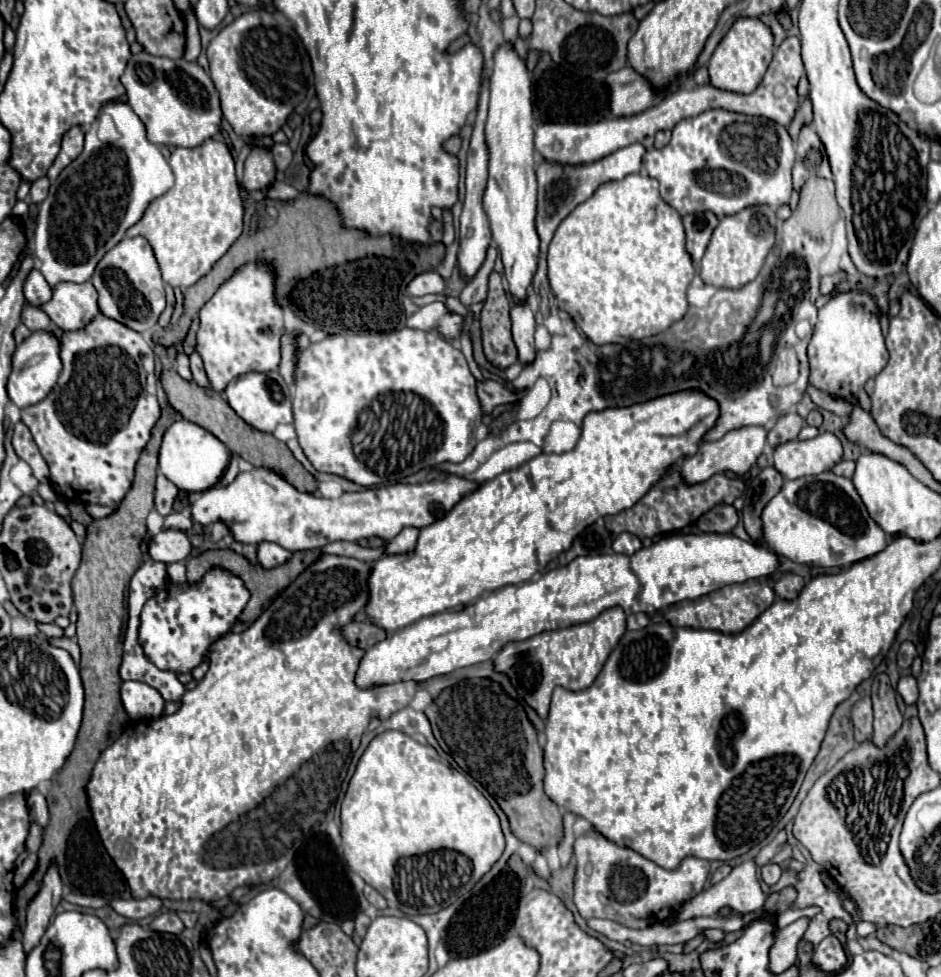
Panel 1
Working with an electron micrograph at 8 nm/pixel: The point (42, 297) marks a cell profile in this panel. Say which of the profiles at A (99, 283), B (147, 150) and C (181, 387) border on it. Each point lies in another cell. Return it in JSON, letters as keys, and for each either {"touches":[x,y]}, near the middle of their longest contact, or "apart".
{"A":"apart","B":{"touches":[45,278]},"C":"apart"}

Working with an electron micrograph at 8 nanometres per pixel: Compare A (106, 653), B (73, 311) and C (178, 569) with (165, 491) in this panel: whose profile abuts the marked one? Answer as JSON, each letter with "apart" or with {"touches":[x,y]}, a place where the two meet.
{"A":{"touches":[154,490]},"B":"apart","C":"apart"}

